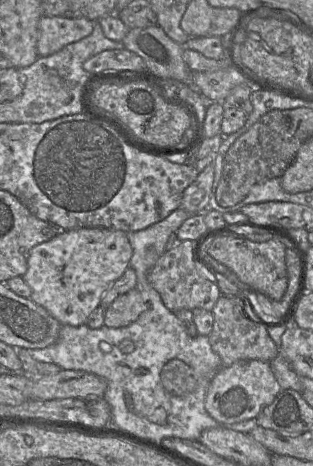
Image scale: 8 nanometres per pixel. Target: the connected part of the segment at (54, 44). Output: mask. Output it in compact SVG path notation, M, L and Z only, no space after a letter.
M42 16L38 24L38 57L50 56L93 31L94 22L85 17Z

